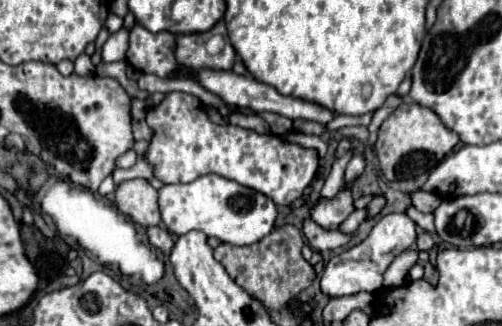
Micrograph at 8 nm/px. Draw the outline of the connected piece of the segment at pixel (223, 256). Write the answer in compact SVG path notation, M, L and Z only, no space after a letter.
M286 224L282 228L274 228L264 240L250 246L232 246L220 244L214 250L216 260L224 266L230 278L244 288L252 298L260 300L268 310L282 310L298 292L310 286L314 280L312 266L302 258L300 250L304 246L304 236L298 228Z

